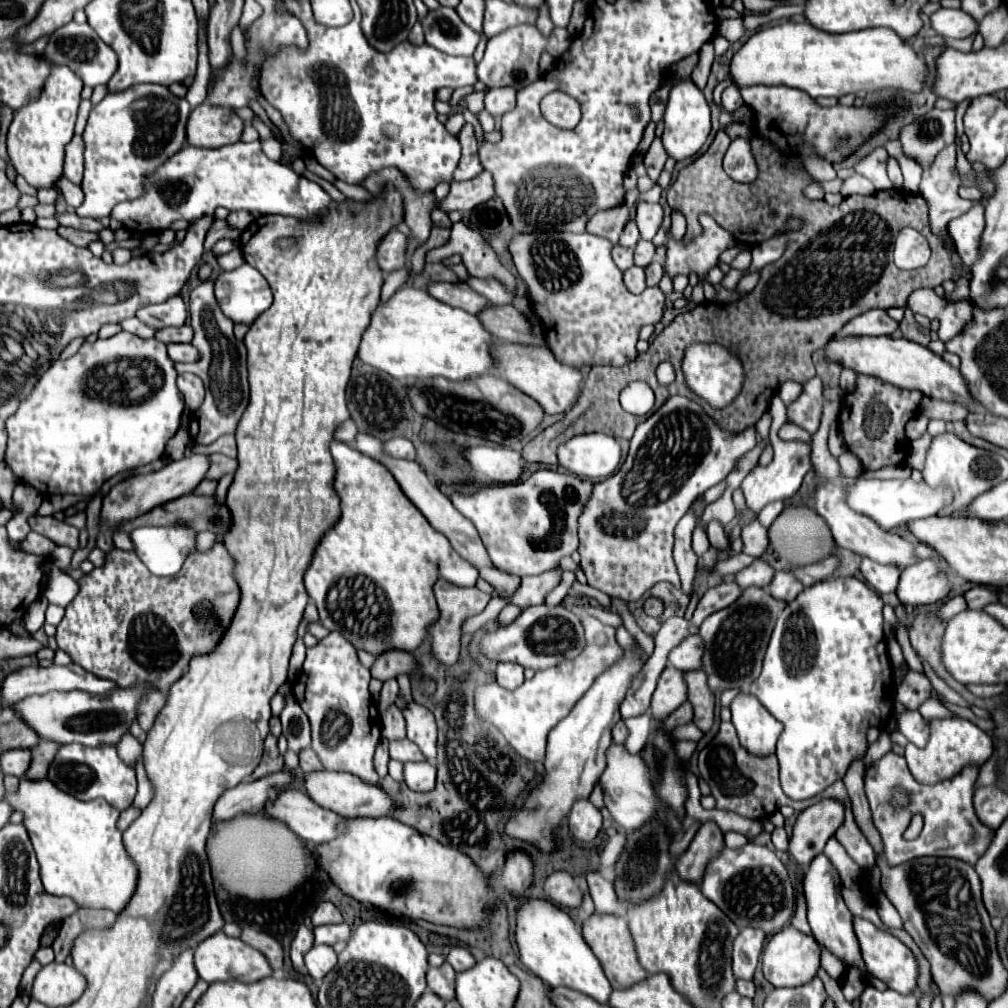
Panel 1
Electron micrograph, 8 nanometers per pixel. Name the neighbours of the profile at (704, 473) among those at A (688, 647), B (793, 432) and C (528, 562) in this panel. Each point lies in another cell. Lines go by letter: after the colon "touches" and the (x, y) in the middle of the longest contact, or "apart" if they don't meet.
A: apart
B: apart
C: touches (580, 513)

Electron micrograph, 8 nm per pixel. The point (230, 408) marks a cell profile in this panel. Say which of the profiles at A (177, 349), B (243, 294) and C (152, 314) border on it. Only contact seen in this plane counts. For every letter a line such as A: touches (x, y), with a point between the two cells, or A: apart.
A: touches (194, 360)
B: touches (220, 304)
C: touches (188, 314)

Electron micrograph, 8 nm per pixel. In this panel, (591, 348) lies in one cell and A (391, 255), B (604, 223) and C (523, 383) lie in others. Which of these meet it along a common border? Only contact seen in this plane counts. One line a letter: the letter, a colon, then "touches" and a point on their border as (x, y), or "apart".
A: apart
B: touches (599, 236)
C: touches (563, 361)

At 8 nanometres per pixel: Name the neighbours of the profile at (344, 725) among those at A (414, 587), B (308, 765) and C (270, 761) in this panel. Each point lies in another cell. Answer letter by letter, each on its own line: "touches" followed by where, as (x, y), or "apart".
A: touches (345, 637)
B: touches (318, 757)
C: apart

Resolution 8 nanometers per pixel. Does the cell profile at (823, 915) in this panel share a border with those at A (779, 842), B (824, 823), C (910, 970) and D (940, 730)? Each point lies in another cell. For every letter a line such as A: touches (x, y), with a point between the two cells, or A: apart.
A: apart
B: touches (812, 860)
C: touches (858, 943)
D: apart

